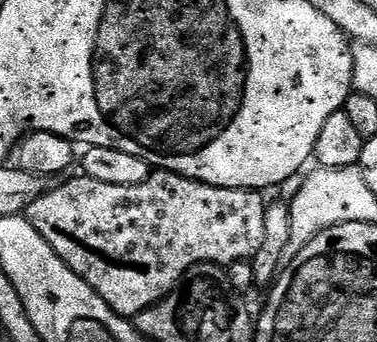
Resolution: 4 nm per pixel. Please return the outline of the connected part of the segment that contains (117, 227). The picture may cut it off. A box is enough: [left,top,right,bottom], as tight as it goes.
[25,169,267,319]

